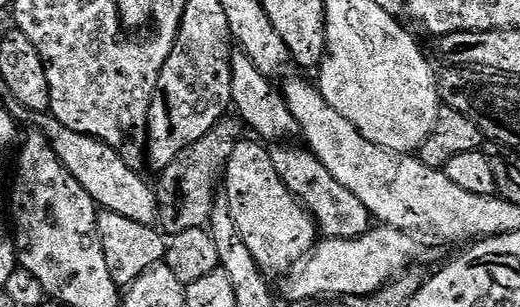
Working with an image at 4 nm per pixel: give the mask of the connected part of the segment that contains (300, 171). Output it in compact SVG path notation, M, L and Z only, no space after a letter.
M293 142L278 143L269 148L269 157L275 166L275 174L283 178L287 190L291 190L295 199L309 211L320 235L330 240L350 240L368 232L371 217L363 202L323 166L315 153L305 146L296 148L295 145L297 144Z

